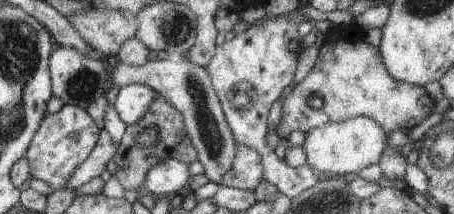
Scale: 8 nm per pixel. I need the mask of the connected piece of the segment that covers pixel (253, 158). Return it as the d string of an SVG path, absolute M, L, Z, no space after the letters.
M239 145L233 164L219 182L220 186L241 190L255 190L264 176L261 156L255 148Z

